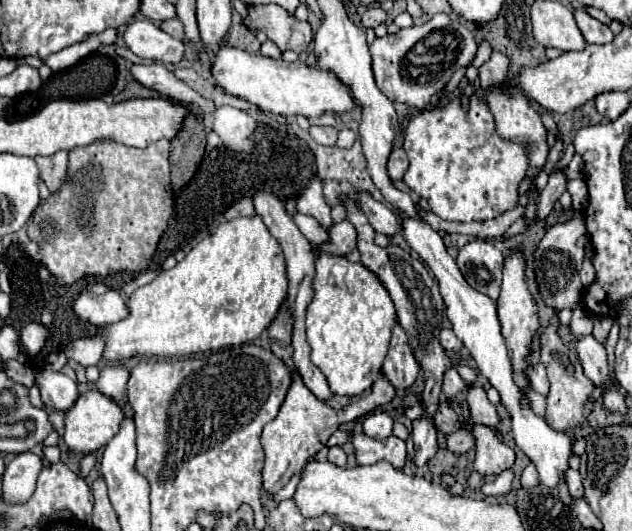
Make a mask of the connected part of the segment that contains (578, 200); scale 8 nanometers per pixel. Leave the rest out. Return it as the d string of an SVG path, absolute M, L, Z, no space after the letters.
M571 179L567 183L567 191L571 193L573 197L573 209L575 211L581 211L589 199L589 193L587 193L587 187L585 187L585 181L583 179Z

